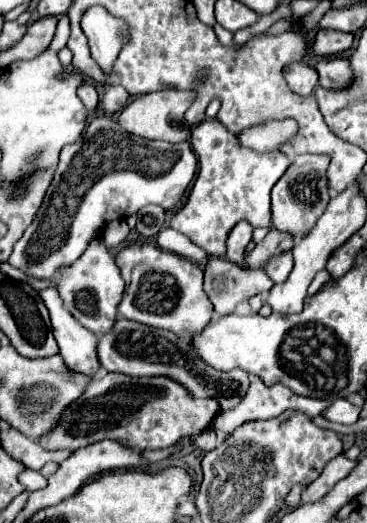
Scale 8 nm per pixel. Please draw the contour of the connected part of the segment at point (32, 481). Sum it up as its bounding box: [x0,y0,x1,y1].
[20,467,46,491]

